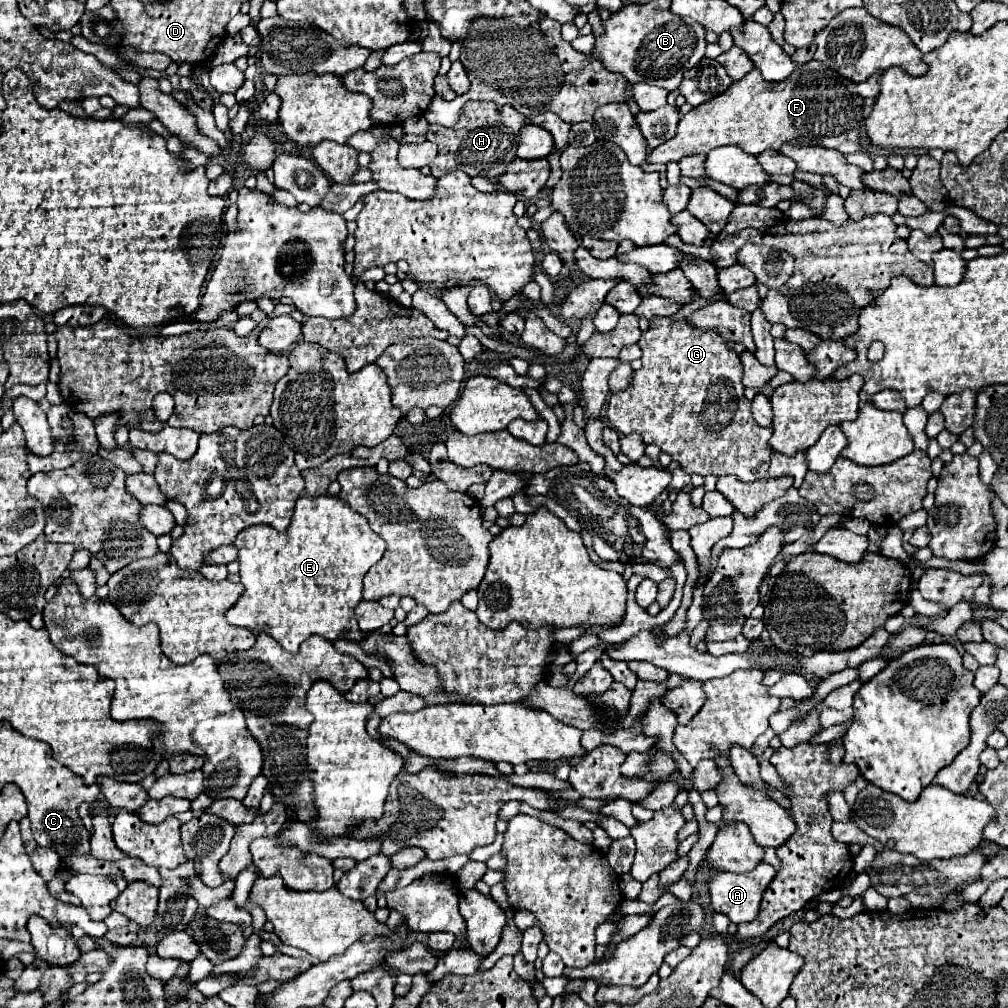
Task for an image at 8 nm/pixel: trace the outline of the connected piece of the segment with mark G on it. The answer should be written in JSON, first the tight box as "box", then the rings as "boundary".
{"box":[607,318,773,482],"boundary":[[[659,318],[651,320],[649,330],[643,332],[637,344],[643,352],[643,366],[633,372],[633,380],[627,390],[617,392],[609,398],[607,418],[611,422],[611,428],[617,428],[621,434],[641,434],[645,444],[653,442],[663,452],[671,454],[671,458],[679,462],[689,476],[733,474],[741,482],[755,482],[765,478],[773,454],[767,442],[771,438],[771,430],[755,424],[751,416],[751,402],[743,394],[745,386],[741,384],[741,360],[735,352],[731,352],[725,340],[719,340],[719,336],[715,336],[713,332],[699,332],[685,324],[685,320]]]}

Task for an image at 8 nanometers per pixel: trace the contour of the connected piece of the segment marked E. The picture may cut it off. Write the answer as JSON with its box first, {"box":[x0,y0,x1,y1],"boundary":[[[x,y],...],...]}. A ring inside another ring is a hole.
{"box":[227,496,385,652],"boundary":[[[303,496],[297,500],[293,520],[285,534],[275,532],[265,524],[259,524],[245,528],[235,538],[235,546],[239,552],[239,576],[245,592],[239,598],[239,604],[227,610],[229,624],[247,628],[253,634],[265,632],[289,652],[297,652],[301,642],[307,640],[311,634],[319,634],[331,642],[361,642],[367,638],[367,634],[357,626],[355,606],[363,600],[363,576],[369,572],[371,566],[381,560],[385,552],[385,540],[371,530],[365,516],[351,510],[347,504],[343,504],[341,498]]]}

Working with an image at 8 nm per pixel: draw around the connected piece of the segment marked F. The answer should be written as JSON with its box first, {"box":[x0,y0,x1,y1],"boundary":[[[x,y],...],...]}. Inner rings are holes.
{"box":[647,60,863,164],"boundary":[[[811,60],[807,64],[797,66],[797,70],[783,82],[771,84],[759,76],[759,70],[753,68],[743,80],[737,80],[723,96],[717,96],[715,100],[709,100],[707,104],[701,104],[699,108],[693,108],[687,112],[681,122],[677,134],[667,140],[665,144],[657,146],[647,154],[647,162],[659,162],[659,164],[669,164],[669,162],[679,162],[685,156],[693,154],[709,154],[709,150],[725,144],[735,144],[741,146],[745,152],[759,156],[765,150],[775,150],[781,152],[783,144],[793,144],[793,146],[817,146],[821,144],[823,148],[835,148],[843,154],[847,152],[861,152],[859,136],[863,132],[863,98],[855,96],[855,84],[851,80],[843,80],[837,72],[819,66],[817,60]]]}

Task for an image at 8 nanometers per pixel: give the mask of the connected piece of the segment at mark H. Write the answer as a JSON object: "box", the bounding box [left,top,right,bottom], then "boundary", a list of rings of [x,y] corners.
{"box":[427,102,525,180],"boundary":[[[467,102],[461,108],[461,116],[455,126],[429,126],[427,140],[439,146],[439,154],[431,162],[431,174],[439,178],[451,170],[463,170],[469,176],[483,176],[489,180],[499,178],[507,164],[517,156],[515,140],[519,138],[519,128],[523,128],[523,122],[525,116],[515,108],[497,106],[491,102]]]}

